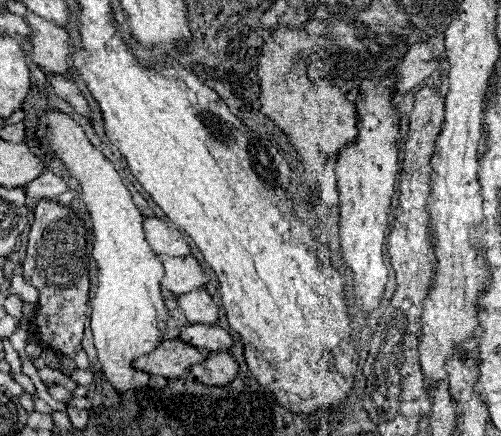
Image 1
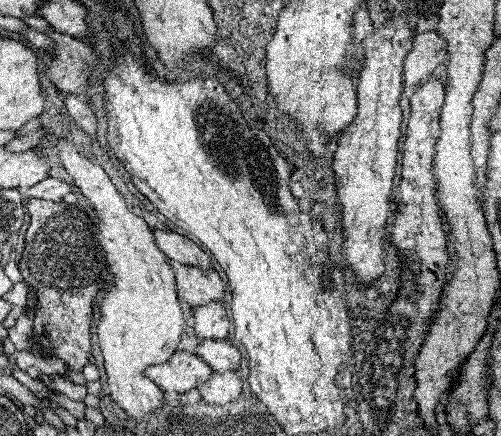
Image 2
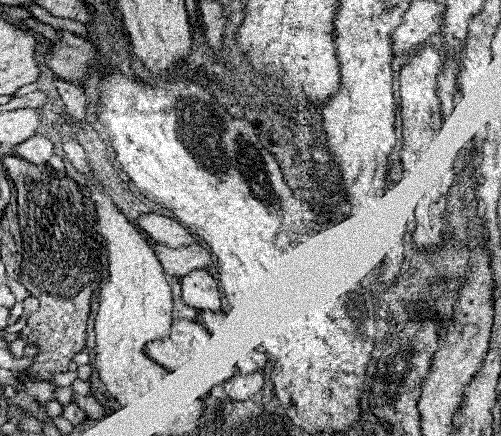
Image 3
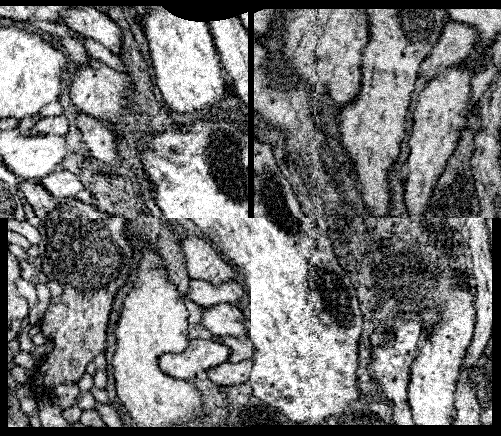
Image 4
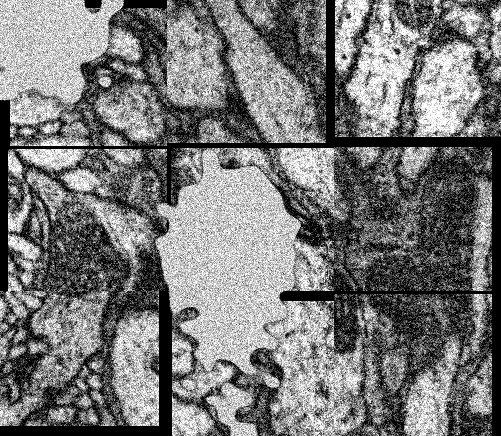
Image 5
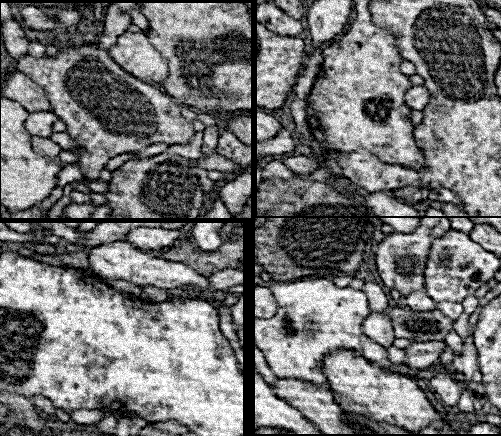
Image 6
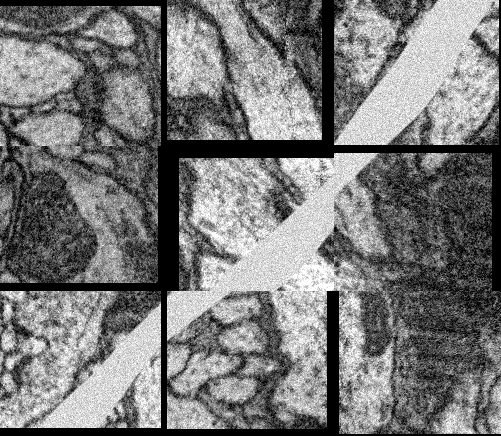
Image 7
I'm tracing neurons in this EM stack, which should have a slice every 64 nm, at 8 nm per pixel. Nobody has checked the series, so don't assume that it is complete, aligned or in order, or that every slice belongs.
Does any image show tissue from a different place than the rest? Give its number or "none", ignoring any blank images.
6

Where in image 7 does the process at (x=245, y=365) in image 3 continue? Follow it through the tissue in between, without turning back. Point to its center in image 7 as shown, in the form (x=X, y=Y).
(x=261, y=367)

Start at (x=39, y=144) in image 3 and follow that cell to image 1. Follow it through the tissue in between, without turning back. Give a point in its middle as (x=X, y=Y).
(x=48, y=185)

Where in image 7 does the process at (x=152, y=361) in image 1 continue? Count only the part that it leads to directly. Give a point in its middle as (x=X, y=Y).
(x=205, y=366)

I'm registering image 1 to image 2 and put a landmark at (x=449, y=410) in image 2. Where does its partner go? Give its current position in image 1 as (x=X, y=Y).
(x=454, y=399)

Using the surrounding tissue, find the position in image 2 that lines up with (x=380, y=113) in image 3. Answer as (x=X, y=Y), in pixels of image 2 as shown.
(x=389, y=129)

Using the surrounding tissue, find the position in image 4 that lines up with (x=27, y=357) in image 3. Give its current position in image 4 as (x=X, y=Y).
(x=44, y=352)

